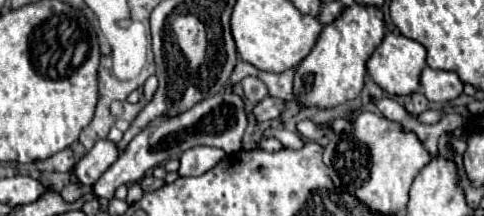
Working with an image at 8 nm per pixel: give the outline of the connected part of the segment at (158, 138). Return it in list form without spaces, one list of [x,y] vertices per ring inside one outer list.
[[[225,90],[223,94],[215,94],[213,98],[205,98],[205,102],[197,102],[193,110],[179,114],[177,118],[155,118],[137,134],[129,146],[123,150],[119,160],[97,180],[95,194],[97,196],[113,196],[113,192],[121,184],[135,184],[145,176],[147,170],[171,160],[179,158],[185,150],[193,146],[217,146],[227,154],[237,154],[241,150],[241,138],[249,124],[249,112],[245,112],[245,102],[233,90]]]

